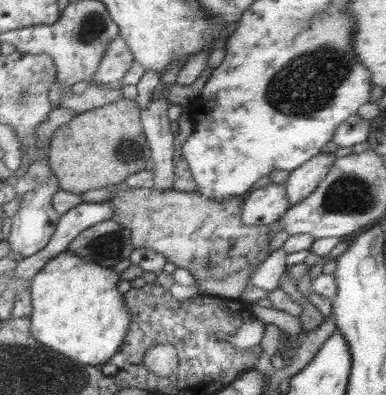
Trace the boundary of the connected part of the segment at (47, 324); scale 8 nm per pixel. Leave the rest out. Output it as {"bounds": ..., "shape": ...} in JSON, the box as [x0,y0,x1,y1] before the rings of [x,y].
{"bounds":[29,250,130,365],"shape":[[[64,250],[52,258],[30,279],[29,293],[31,296],[31,314],[29,330],[32,336],[48,348],[63,354],[71,361],[83,365],[103,365],[118,352],[124,335],[130,325],[130,310],[124,304],[123,294],[116,289],[116,283],[121,280],[112,267],[100,263],[86,262],[76,254]]]}

